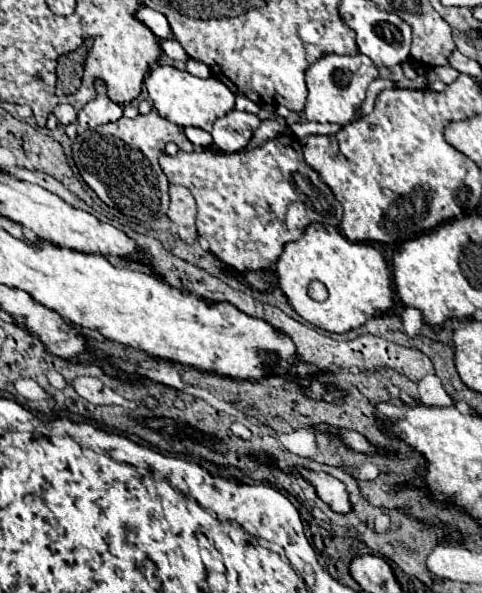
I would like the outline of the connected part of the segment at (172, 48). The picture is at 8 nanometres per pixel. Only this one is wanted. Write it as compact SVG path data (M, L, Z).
M157 39L159 47L163 49L163 53L175 61L185 63L187 61L187 53L183 53L183 47L175 41L175 39Z

